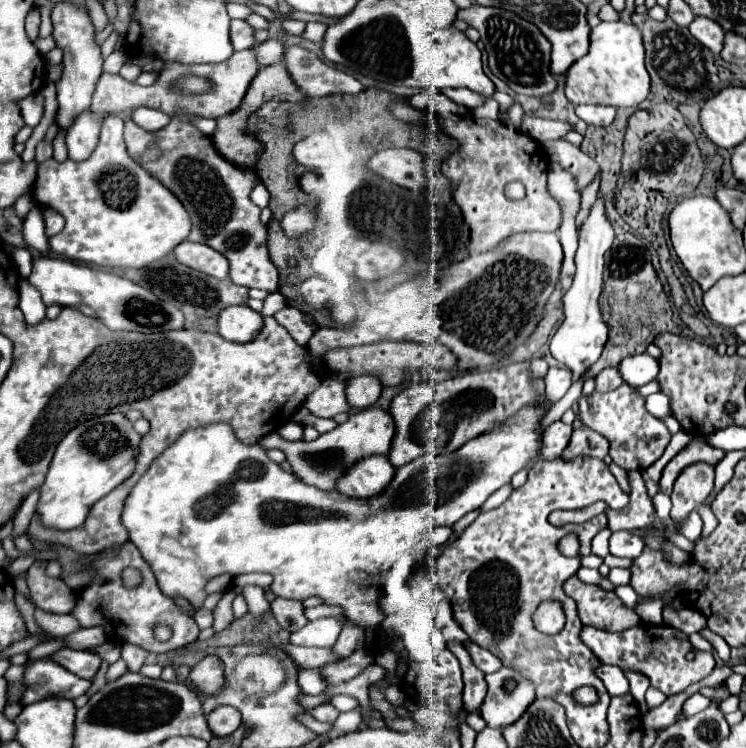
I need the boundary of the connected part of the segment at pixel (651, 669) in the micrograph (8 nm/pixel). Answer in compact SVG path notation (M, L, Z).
M642 622L620 634L602 632L592 626L582 626L580 640L588 648L592 648L594 656L602 664L616 665L624 672L644 674L650 680L650 686L664 692L666 696L672 696L672 694L684 690L686 686L702 680L704 676L708 676L714 670L714 664L716 664L712 652L694 650L692 642L688 640L688 636L684 632L680 632L678 628L672 628L672 626L664 626L664 624L656 626L656 624Z

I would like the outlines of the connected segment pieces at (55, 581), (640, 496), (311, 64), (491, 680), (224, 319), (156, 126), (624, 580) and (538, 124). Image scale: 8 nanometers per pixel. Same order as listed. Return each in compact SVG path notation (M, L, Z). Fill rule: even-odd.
M38 560L36 570L28 572L28 588L32 592L34 604L46 612L70 614L76 604L76 592L60 578L50 578L46 574L46 566L46 560Z
M628 472L630 476L630 504L622 512L608 512L610 530L632 530L646 528L656 522L656 510L652 498L648 496L646 484L640 472Z
M284 46L282 58L290 78L308 96L326 94L358 94L362 84L342 70L326 66L314 52L302 46Z
M500 668L486 676L488 694L480 706L480 716L490 728L506 728L534 702L534 684L514 668ZM510 684L516 684L510 688Z
M230 306L220 312L218 334L232 342L250 342L262 330L262 316L250 306Z
M139 107L132 113L132 119L140 128L144 130L160 130L164 128L169 122L170 117L159 110L151 110L146 107Z
M613 568L610 570L608 579L615 585L629 584L630 582L630 571L623 568Z
M524 116L522 130L526 134L530 134L534 140L544 142L544 140L558 140L558 138L566 136L572 130L572 126L568 122L560 122L560 120L542 120L542 118Z

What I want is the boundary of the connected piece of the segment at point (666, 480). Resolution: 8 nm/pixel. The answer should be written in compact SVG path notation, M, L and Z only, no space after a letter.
M692 440L686 448L682 448L682 452L678 452L664 468L662 472L662 478L660 478L660 484L662 484L662 490L666 494L672 492L672 482L676 480L678 472L682 472L682 468L686 468L688 464L694 464L694 462L708 462L708 464L718 464L722 458L726 456L724 450L720 448L714 448L710 446L706 440Z

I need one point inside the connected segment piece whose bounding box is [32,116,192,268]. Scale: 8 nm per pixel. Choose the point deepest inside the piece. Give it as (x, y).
(118, 215)

